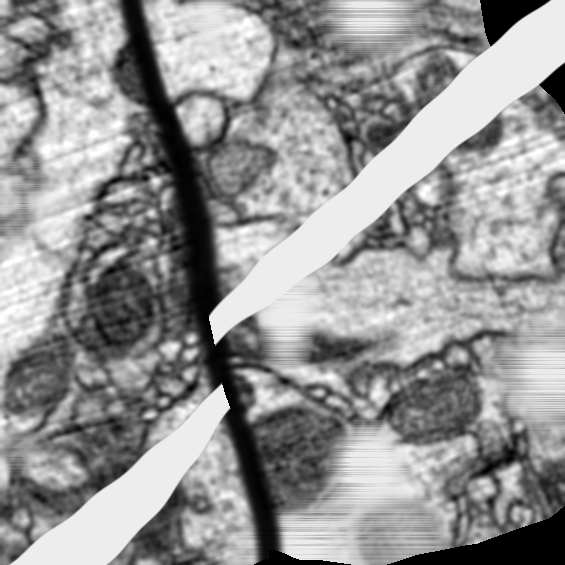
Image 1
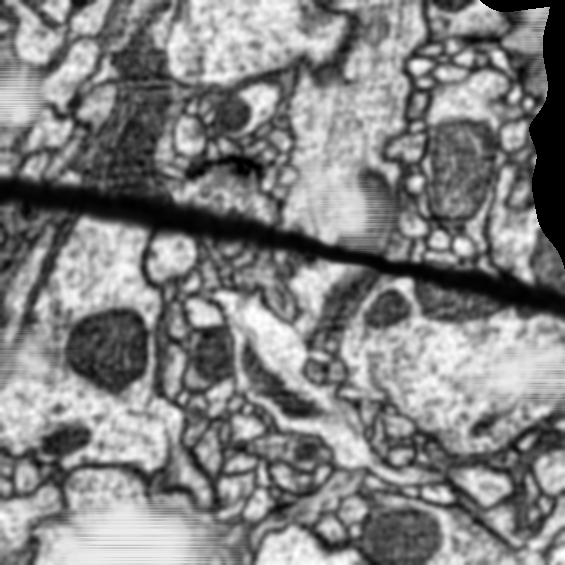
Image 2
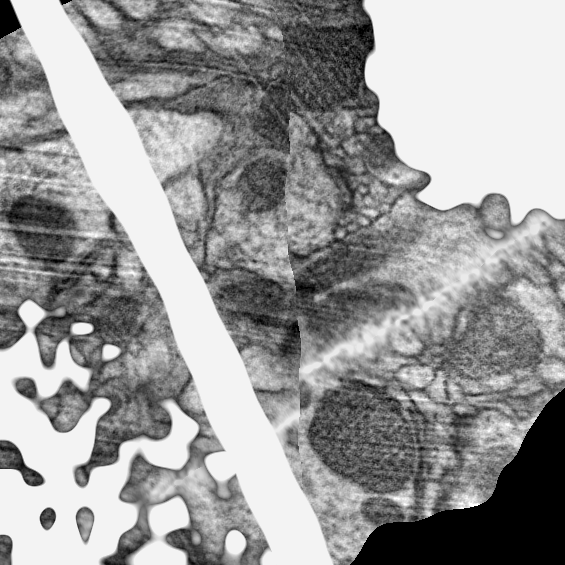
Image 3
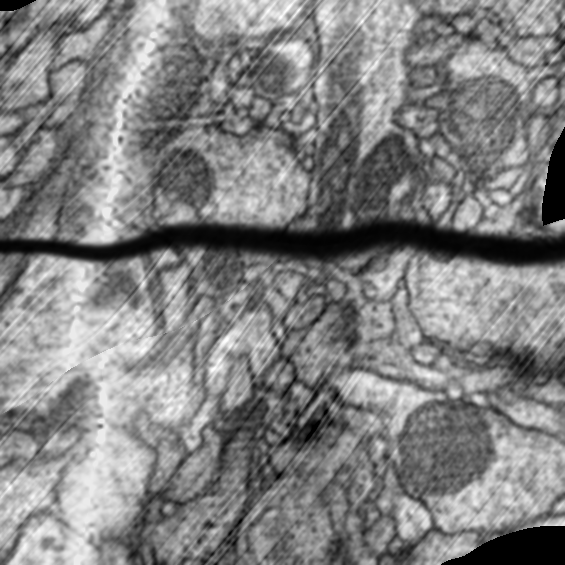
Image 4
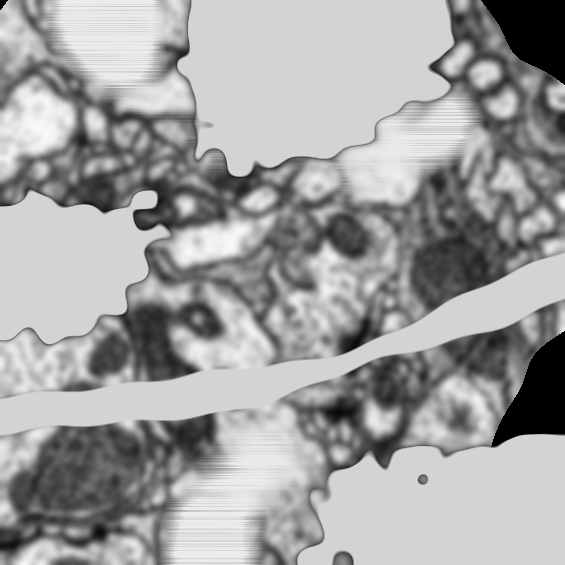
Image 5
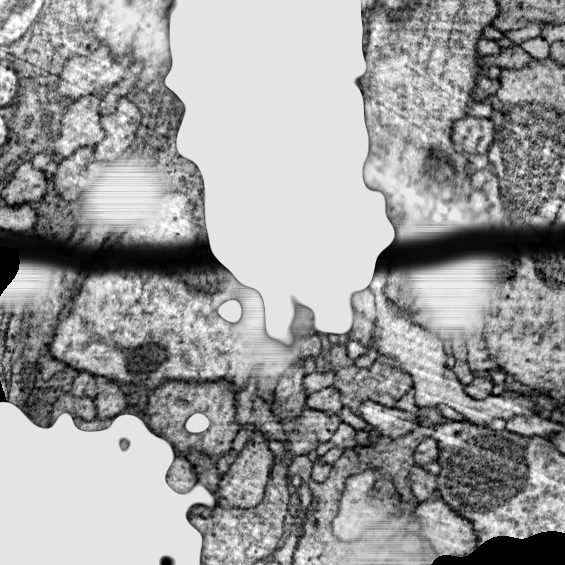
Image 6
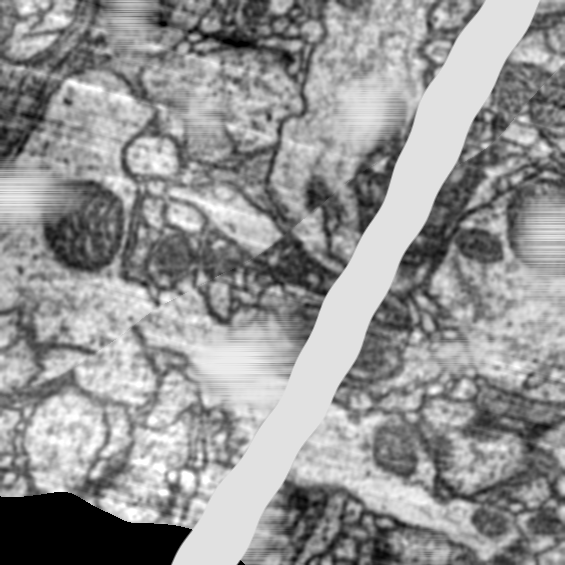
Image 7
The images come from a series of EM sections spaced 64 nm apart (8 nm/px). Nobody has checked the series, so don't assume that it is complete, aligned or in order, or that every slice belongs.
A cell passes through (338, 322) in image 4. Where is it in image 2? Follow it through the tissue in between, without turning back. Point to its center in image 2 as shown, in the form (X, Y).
(305, 452)

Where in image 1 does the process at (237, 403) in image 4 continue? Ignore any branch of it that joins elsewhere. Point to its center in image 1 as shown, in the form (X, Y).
(125, 193)

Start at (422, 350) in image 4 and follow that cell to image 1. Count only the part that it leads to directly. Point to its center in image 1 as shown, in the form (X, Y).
(172, 387)

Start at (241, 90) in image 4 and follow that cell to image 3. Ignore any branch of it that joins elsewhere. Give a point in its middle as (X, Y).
(351, 148)

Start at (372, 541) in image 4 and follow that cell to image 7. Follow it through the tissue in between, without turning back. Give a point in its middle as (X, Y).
(329, 526)

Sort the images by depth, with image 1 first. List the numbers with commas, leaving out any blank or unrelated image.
1, 7, 5, 2, 6, 3, 4

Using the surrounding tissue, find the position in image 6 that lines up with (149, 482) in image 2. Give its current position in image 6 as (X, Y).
(234, 406)

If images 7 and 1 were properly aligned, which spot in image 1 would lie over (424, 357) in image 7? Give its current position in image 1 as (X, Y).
(147, 364)

